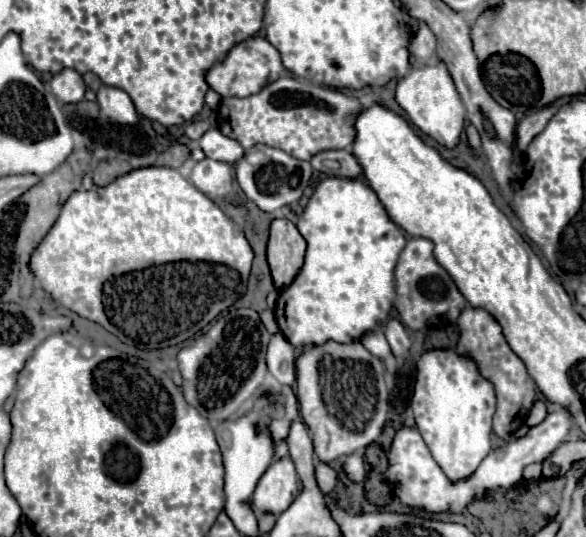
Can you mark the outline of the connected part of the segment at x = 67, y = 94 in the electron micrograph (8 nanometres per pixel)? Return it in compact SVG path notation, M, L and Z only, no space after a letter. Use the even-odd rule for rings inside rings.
M62 70L60 74L56 74L50 82L52 92L56 94L56 98L62 104L76 104L84 100L84 80L76 70Z

